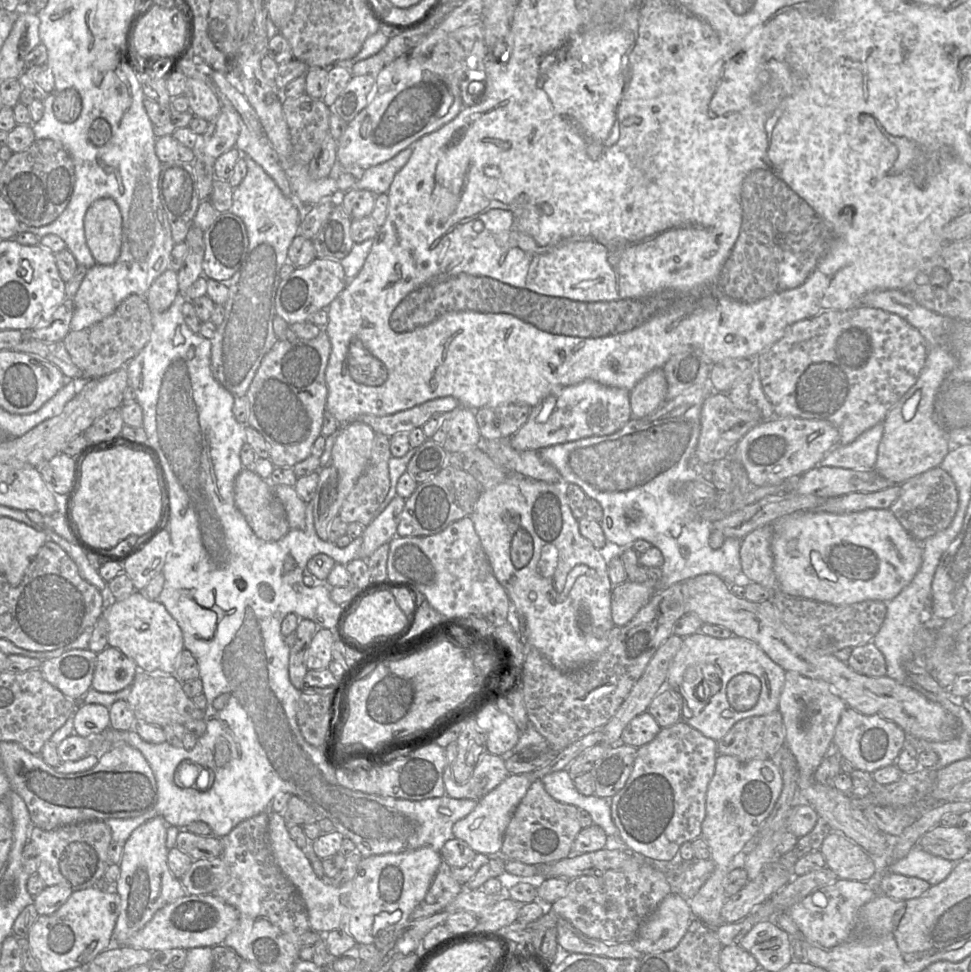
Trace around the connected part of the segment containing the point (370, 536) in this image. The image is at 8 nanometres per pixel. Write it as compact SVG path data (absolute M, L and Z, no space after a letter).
M395 496L387 508L365 526L362 533L363 543L356 559L367 560L381 545L389 543L397 536L400 514L405 501L406 499Z

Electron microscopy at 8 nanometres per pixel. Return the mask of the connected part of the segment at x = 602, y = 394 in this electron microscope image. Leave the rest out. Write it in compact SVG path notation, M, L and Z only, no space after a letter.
M588 379L550 390L542 400L531 407L528 420L510 437L510 443L516 450L539 451L545 447L585 437L613 434L630 419L630 391Z

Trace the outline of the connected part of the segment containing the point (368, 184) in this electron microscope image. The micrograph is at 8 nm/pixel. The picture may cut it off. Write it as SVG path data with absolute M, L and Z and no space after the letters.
M413 145L400 151L391 159L366 170L356 172L357 181L352 189L369 190L376 196L387 193L397 172L408 162Z

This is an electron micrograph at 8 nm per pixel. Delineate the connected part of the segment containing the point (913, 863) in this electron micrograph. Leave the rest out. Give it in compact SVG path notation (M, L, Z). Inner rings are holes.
M916 845L905 857L890 863L886 871L917 877L933 886L945 880L954 865L953 861L932 855Z

